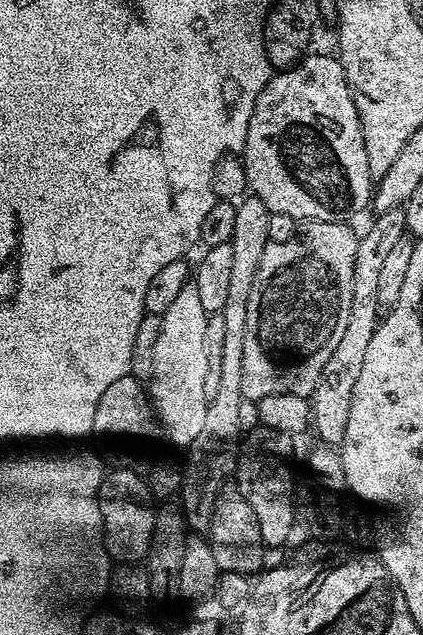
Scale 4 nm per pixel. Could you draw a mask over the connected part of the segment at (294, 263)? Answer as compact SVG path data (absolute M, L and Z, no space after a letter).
M310 222L302 226L297 234L291 237L291 241L269 242L267 249L263 249L263 261L259 261L255 281L251 285L251 297L247 301L247 337L243 337L243 385L241 386L245 398L256 401L263 397L271 397L271 393L312 396L315 381L319 381L319 373L323 373L323 365L327 365L335 345L339 345L339 341L343 338L343 329L347 329L347 316L351 314L351 277L355 277L355 249L359 235L349 226L348 222Z

